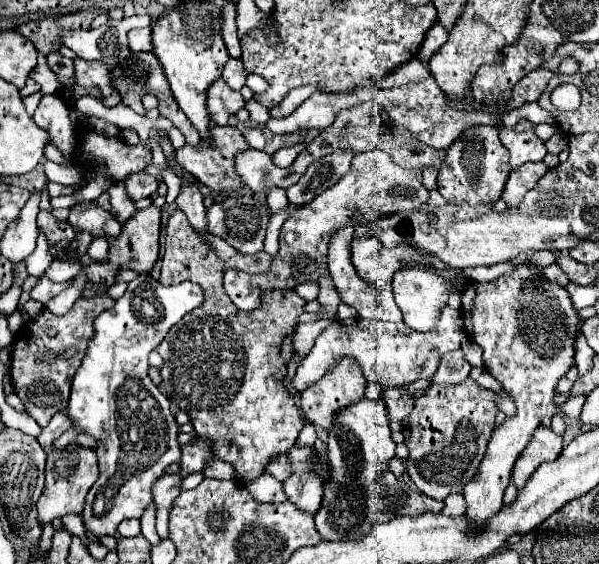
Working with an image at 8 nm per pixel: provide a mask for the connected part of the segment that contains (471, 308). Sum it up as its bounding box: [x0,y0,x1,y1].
[462,265,580,529]

